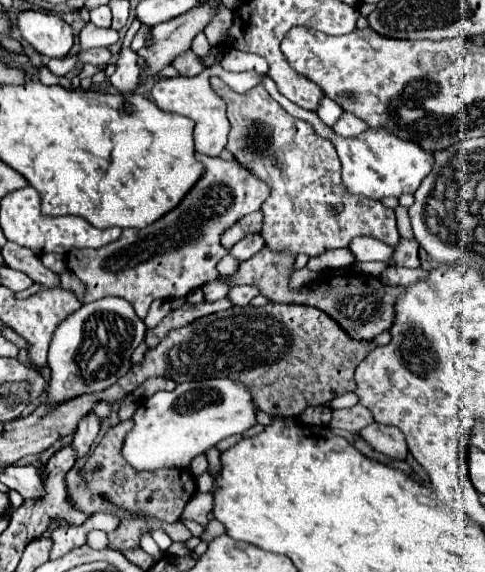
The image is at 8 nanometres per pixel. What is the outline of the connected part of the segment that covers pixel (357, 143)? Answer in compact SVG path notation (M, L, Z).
M279 95L277 101L293 117L301 117L301 119L309 121L313 125L313 129L317 131L317 135L329 139L335 145L337 155L343 163L341 181L343 181L343 187L351 195L363 195L367 199L377 199L377 201L381 201L385 197L401 197L405 193L413 195L417 191L417 187L421 185L423 177L427 177L431 171L431 165L433 165L431 153L423 151L419 145L415 145L411 141L403 141L403 139L399 139L387 131L373 131L373 129L367 129L365 133L361 133L355 139L341 139L315 113L305 111L303 107L299 109L295 103L291 103L283 95Z

